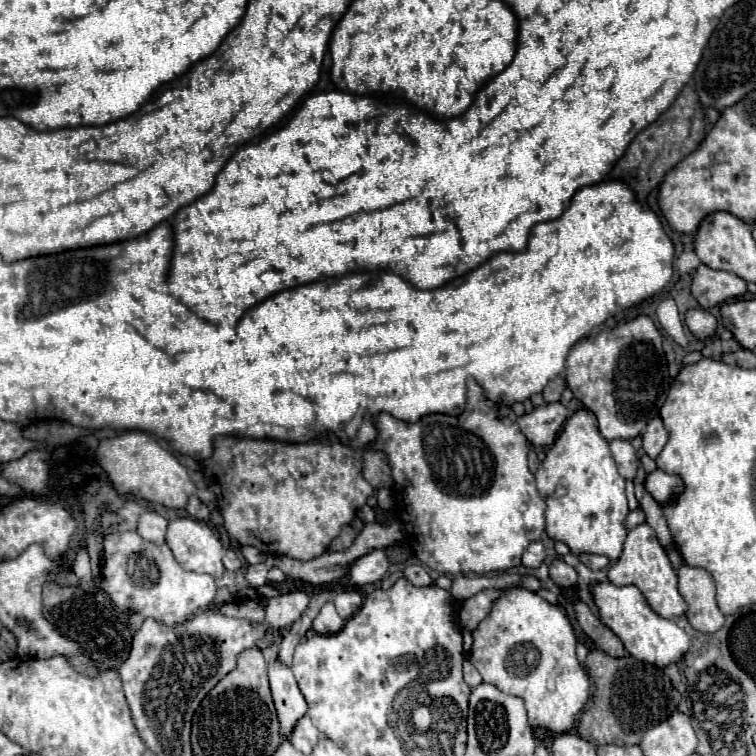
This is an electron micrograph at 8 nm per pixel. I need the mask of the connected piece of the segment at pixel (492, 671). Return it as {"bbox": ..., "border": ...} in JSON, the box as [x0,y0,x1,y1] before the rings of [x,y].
{"bbox":[470,589,590,733],"border":[[[526,589],[506,591],[474,631],[470,661],[484,683],[524,699],[532,727],[566,733],[590,699],[590,681],[576,659],[576,637],[560,607]]]}

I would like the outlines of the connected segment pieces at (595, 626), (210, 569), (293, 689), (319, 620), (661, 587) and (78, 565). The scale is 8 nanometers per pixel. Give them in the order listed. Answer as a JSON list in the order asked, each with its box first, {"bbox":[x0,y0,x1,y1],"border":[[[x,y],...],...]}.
[{"bbox":[574,602,626,657],"border":[[[577,602],[574,605],[574,611],[576,611],[578,627],[594,641],[594,645],[598,649],[602,649],[608,657],[624,657],[626,655],[622,641],[596,615],[592,615],[588,605],[584,605],[583,602]]]},{"bbox":[166,517,224,577],"border":[[[192,517],[172,519],[168,523],[166,543],[182,569],[208,573],[212,577],[220,577],[224,573],[222,543],[206,521]]]},{"bbox":[268,659,306,735],"border":[[[280,659],[268,663],[268,681],[272,689],[272,699],[280,719],[280,731],[288,735],[294,723],[306,715],[306,699],[302,697],[294,673]]]},{"bbox":[312,601,344,635],"border":[[[330,601],[324,603],[324,607],[320,609],[320,613],[316,615],[314,625],[312,625],[312,629],[314,629],[316,633],[322,633],[322,635],[338,633],[342,627],[344,627],[344,619],[336,613],[334,603],[330,603]]]},{"bbox":[608,523,688,619],"border":[[[642,523],[636,529],[628,531],[628,537],[624,541],[624,551],[622,551],[620,559],[610,567],[608,579],[618,587],[636,585],[644,593],[648,605],[664,619],[676,619],[676,617],[684,615],[688,609],[684,597],[678,591],[678,575],[666,555],[666,549],[658,541],[654,529],[648,523]]]},{"bbox":[72,545,92,583],"border":[[[80,545],[78,547],[78,557],[74,561],[74,567],[72,571],[86,583],[92,581],[92,573],[90,573],[90,561],[88,561],[88,551],[86,551],[86,545]]]}]

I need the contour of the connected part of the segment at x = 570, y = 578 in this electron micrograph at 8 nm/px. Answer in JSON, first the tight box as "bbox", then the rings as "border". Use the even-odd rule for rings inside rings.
{"bbox":[550,561,578,587],"border":[[[554,561],[550,567],[550,579],[558,585],[558,587],[574,587],[576,585],[576,579],[578,579],[578,575],[576,575],[576,571],[570,567],[570,565],[566,565],[564,561]]]}

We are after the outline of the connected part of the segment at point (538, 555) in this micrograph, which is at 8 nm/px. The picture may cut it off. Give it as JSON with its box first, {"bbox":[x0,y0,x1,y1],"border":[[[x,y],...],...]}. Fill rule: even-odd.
{"bbox":[522,541,546,569],"border":[[[534,541],[530,543],[526,549],[524,549],[524,555],[522,555],[522,565],[528,567],[528,569],[536,569],[546,557],[546,547],[542,541]]]}

